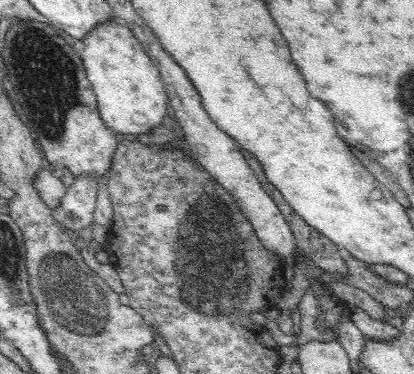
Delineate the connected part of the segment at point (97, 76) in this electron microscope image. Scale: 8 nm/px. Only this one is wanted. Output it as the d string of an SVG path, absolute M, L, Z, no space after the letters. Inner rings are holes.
M111 18L95 27L82 40L81 58L91 91L97 94L99 111L107 127L118 134L147 134L167 115L168 95L159 68L145 51L133 29Z

